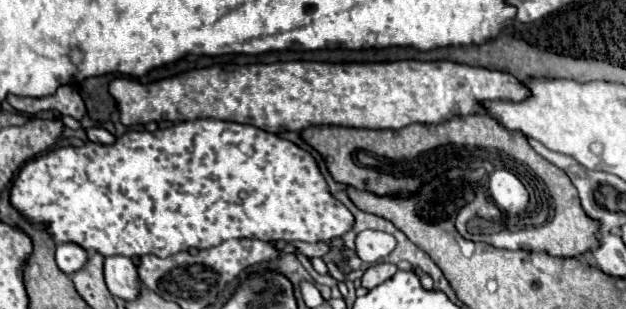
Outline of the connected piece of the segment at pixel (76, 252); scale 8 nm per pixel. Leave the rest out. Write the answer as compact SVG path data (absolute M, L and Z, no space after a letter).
M73 242L59 244L59 246L57 246L55 260L57 260L57 266L59 266L65 274L77 272L77 270L87 262L87 258L89 258L87 250L83 250L81 246L75 246Z

